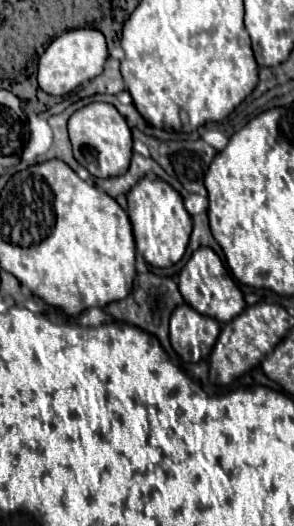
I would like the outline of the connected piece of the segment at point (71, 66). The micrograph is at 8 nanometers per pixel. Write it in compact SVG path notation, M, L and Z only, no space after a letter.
M78 28L68 30L62 36L58 36L46 52L40 56L38 62L38 86L52 96L64 96L78 88L82 82L96 78L104 70L104 62L108 58L106 52L106 40L102 32L94 28Z

